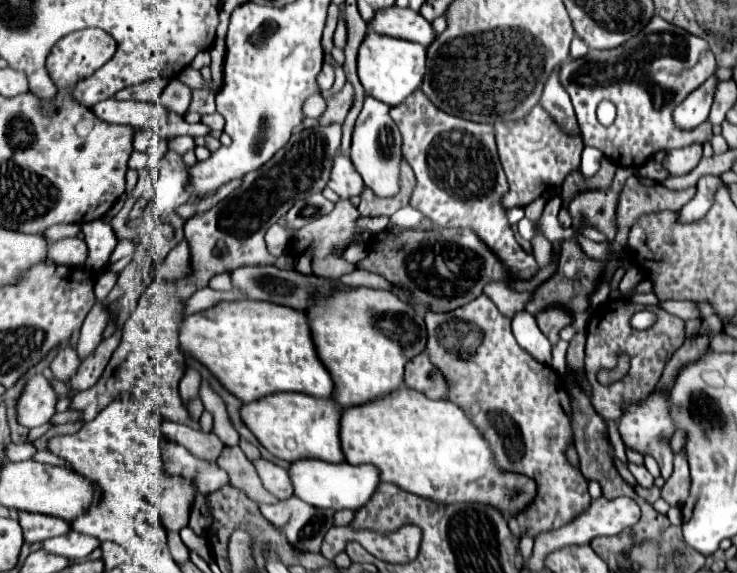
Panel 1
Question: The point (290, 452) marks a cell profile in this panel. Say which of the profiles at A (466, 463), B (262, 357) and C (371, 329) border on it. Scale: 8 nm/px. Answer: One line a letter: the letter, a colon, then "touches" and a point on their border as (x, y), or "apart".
A: touches (339, 436)
B: touches (290, 391)
C: touches (339, 402)

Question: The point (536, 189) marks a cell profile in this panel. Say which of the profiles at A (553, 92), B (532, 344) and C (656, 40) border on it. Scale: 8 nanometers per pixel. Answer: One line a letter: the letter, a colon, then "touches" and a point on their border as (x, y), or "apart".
A: touches (556, 122)
B: apart
C: touches (582, 138)

